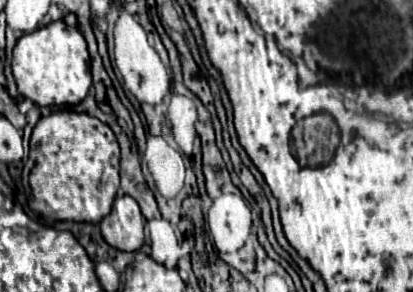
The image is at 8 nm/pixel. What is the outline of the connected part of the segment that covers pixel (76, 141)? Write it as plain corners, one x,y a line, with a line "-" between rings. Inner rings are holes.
58,110
46,118
40,118
32,130
30,138
30,158
22,172
22,184
32,212
52,218
52,220
72,220
100,224
104,216
110,214
116,192
120,188
120,146
114,132
102,124
98,118
88,114

